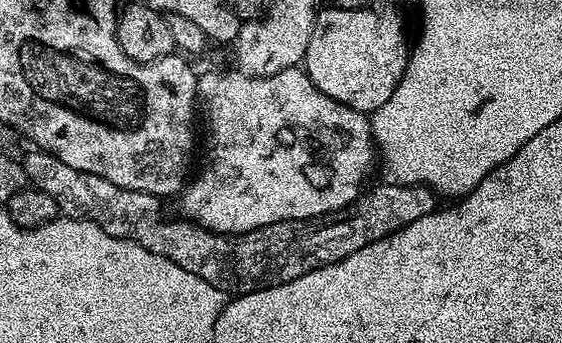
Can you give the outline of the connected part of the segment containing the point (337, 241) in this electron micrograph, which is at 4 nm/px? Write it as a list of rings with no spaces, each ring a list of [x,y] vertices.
[[[34,147],[29,151],[31,153],[26,158],[21,158],[22,172],[25,173],[27,182],[33,188],[44,191],[52,195],[52,199],[56,199],[61,216],[91,221],[104,231],[108,231],[108,235],[140,243],[140,247],[156,255],[164,255],[164,259],[172,259],[172,263],[184,267],[184,271],[192,271],[192,275],[200,275],[200,279],[207,281],[212,289],[221,289],[227,295],[251,293],[280,283],[288,283],[322,265],[336,263],[352,255],[352,251],[360,251],[360,247],[376,239],[384,239],[408,227],[408,223],[416,223],[416,219],[424,219],[424,215],[434,212],[440,205],[434,190],[426,185],[385,183],[386,185],[378,185],[375,189],[367,188],[362,196],[348,207],[335,209],[333,213],[326,213],[323,217],[310,217],[307,221],[281,221],[247,233],[231,233],[227,236],[224,233],[213,233],[203,225],[196,224],[193,219],[187,219],[181,215],[166,217],[165,211],[162,210],[163,202],[144,191],[128,191],[124,187],[116,187],[116,183],[108,183],[108,179],[100,179],[100,175],[76,171],[76,167],[68,167],[68,163],[60,163],[56,155],[46,153],[40,148]]]

